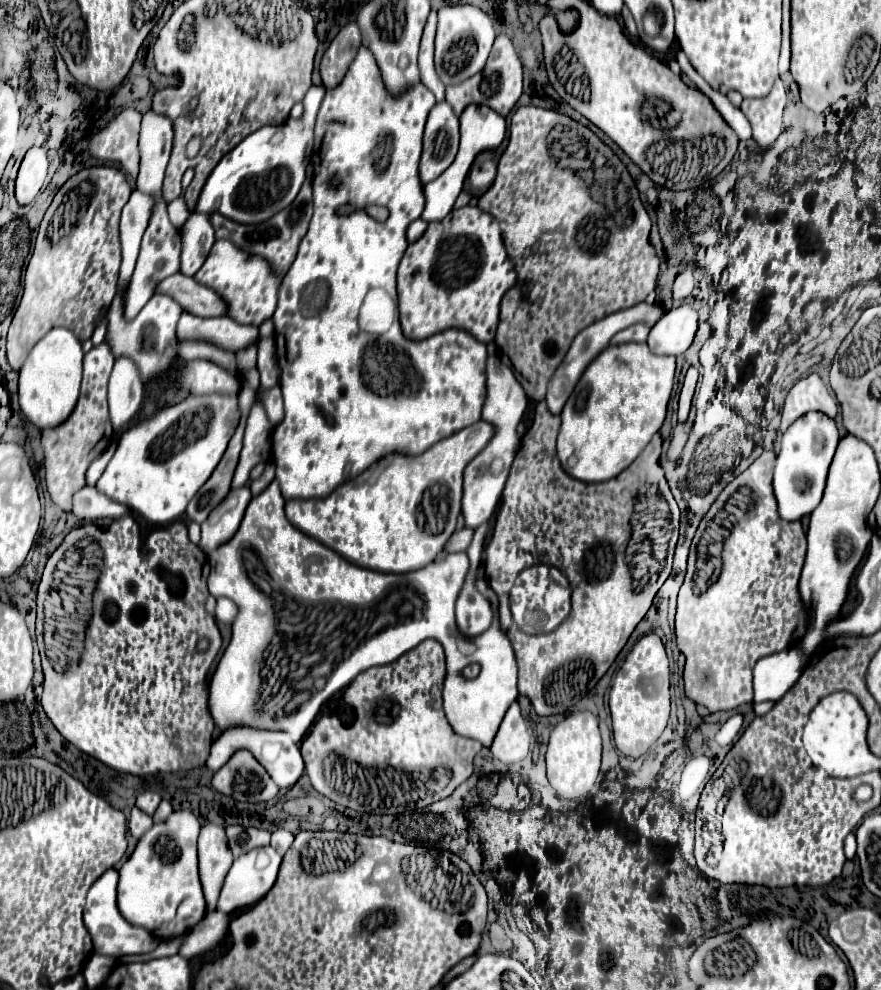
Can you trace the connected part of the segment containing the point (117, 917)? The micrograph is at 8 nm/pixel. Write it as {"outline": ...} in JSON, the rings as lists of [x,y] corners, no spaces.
{"outline":[[[114,868],[106,870],[88,890],[86,906],[84,906],[84,924],[92,936],[94,952],[102,956],[124,956],[124,954],[142,954],[152,952],[160,942],[156,936],[146,932],[144,928],[136,928],[128,924],[116,906],[116,884],[118,884],[118,872]]]}

